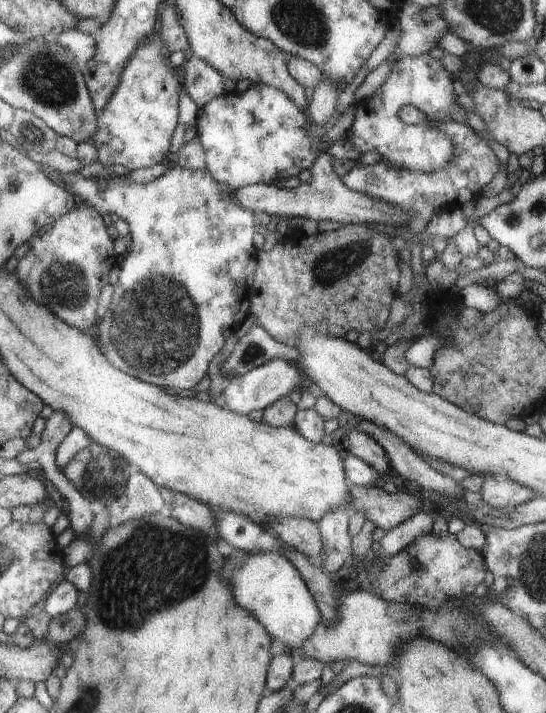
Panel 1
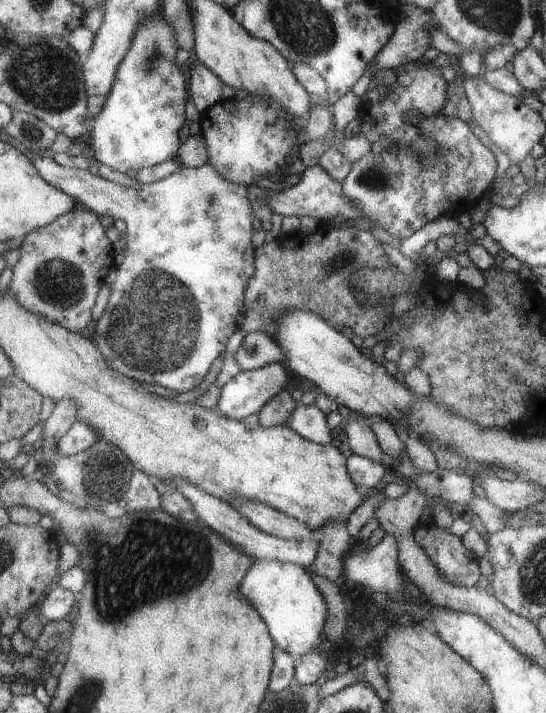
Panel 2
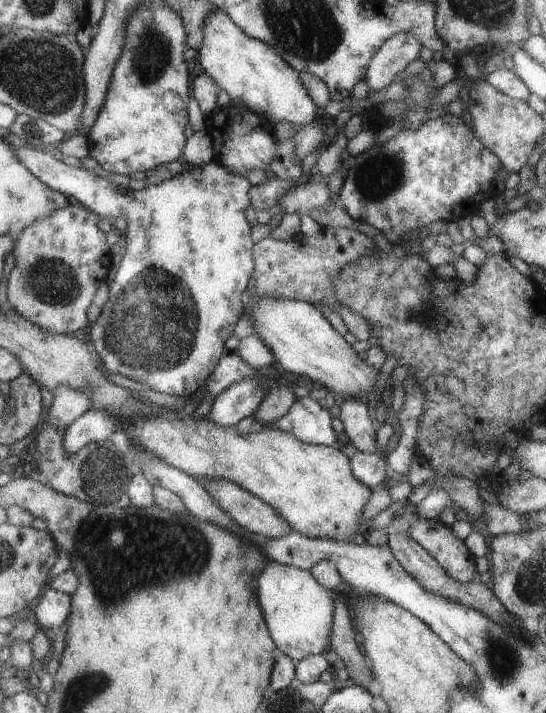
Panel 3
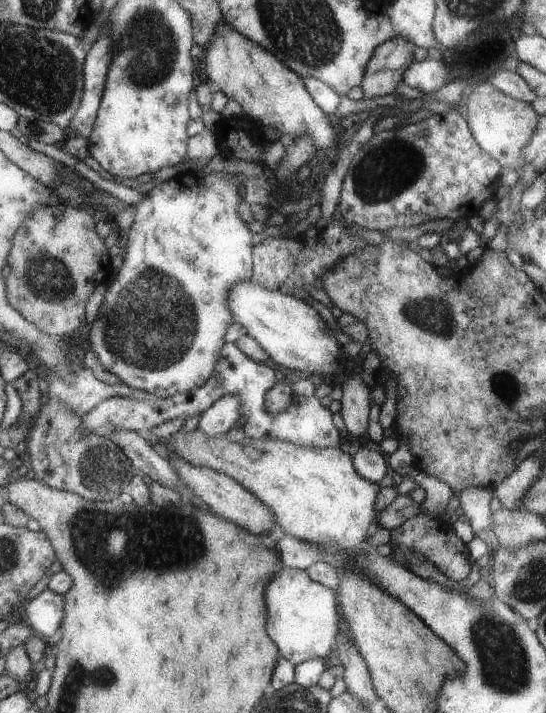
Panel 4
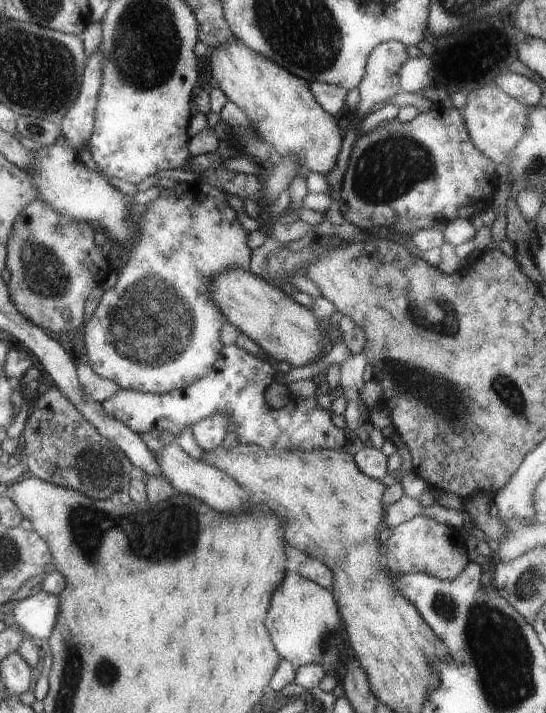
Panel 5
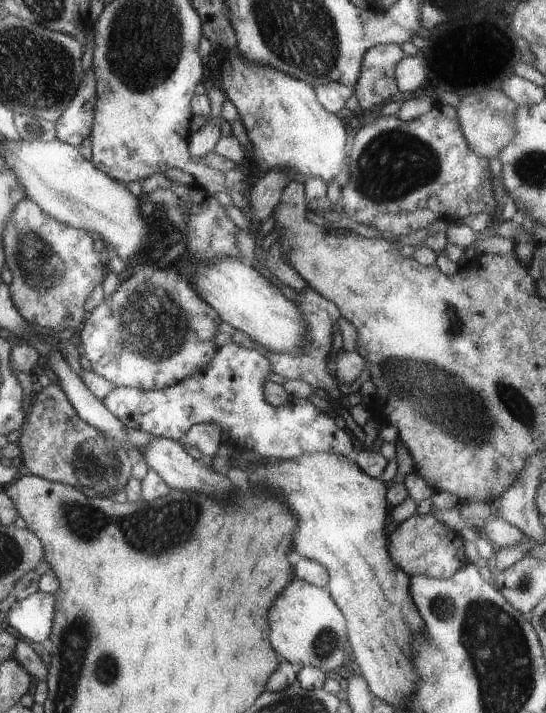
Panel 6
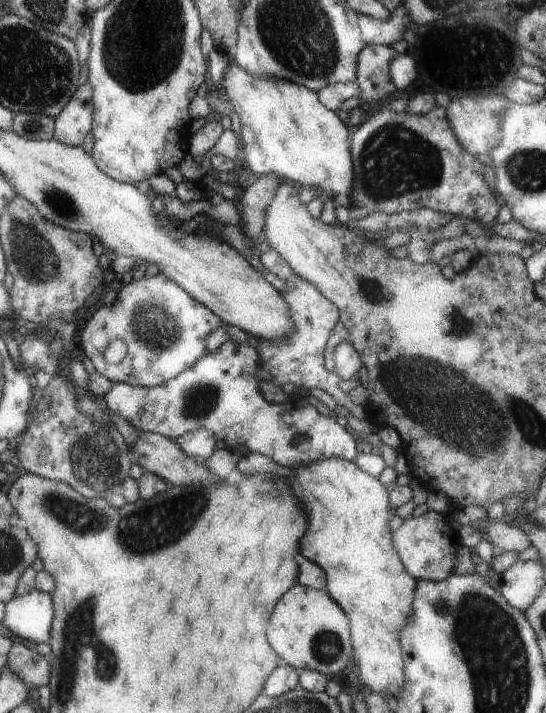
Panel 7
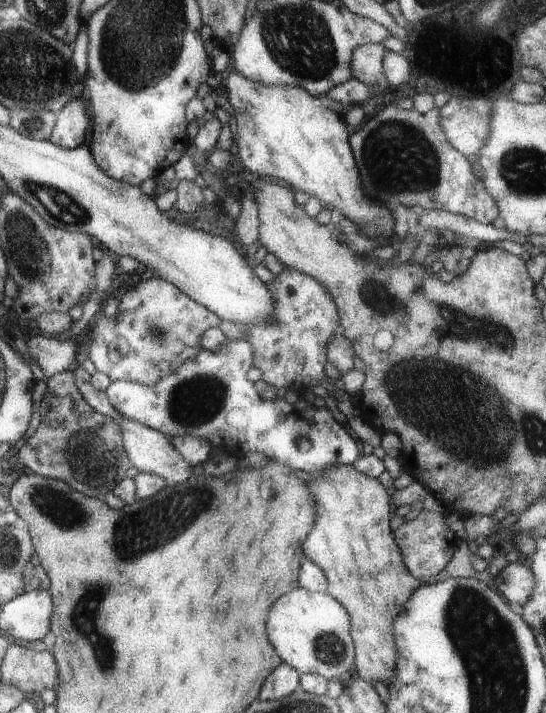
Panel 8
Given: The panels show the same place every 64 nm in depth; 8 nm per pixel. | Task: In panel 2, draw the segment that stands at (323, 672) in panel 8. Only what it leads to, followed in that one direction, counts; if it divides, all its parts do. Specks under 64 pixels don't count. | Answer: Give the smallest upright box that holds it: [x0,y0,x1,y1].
[239,560,327,658]

